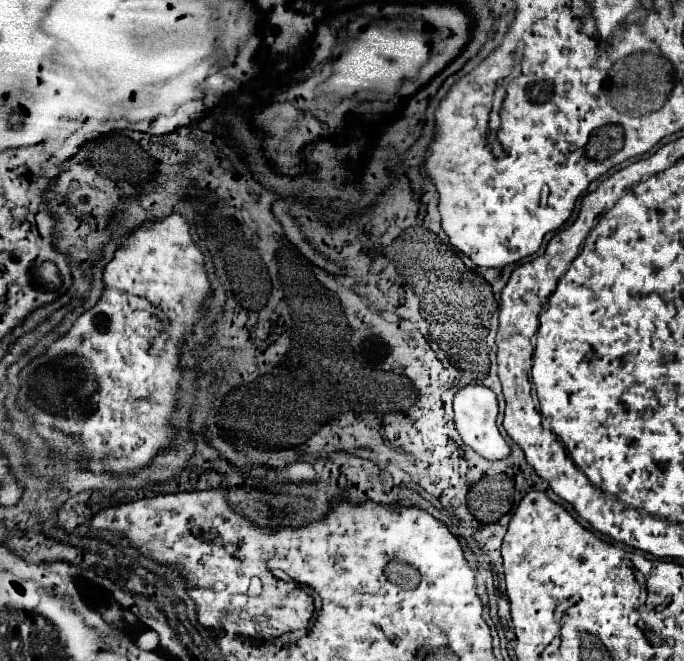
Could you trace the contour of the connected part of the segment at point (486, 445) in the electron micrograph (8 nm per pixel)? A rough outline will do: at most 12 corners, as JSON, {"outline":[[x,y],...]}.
{"outline":[[479,383],[453,397],[455,427],[485,459],[503,459],[497,395]]}

